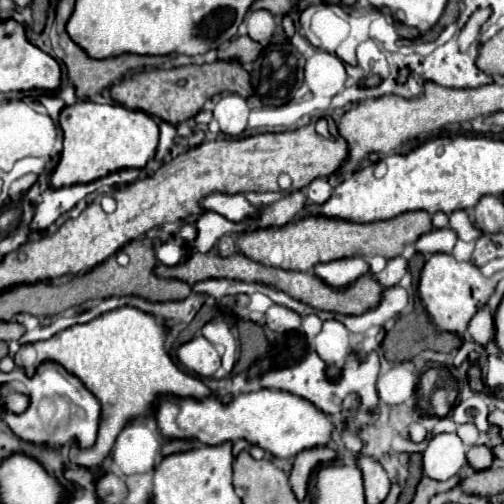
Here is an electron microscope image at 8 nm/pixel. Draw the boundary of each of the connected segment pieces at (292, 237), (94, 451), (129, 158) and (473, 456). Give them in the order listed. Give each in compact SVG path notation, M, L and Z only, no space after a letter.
M412 211L398 215L396 219L376 223L348 223L342 219L306 217L292 221L284 227L272 227L254 233L242 233L238 237L238 249L252 261L268 267L280 267L286 271L310 271L318 263L336 261L354 255L382 255L386 259L402 255L406 243L414 243L420 235L432 231L432 215L428 211Z
M120 307L120 309L114 309L114 311L108 311L100 317L96 317L94 321L90 323L84 323L84 325L74 325L74 327L68 327L60 333L56 333L52 339L46 339L46 341L36 341L32 345L22 345L14 357L14 363L28 371L36 365L40 365L42 361L56 361L60 363L68 373L72 373L74 377L78 377L84 387L88 391L94 393L94 397L98 399L98 403L102 405L102 415L100 415L100 429L98 429L98 439L94 443L94 447L90 449L80 449L78 445L72 445L70 447L70 461L80 465L80 467L98 467L102 465L102 461L108 457L118 433L134 419L138 417L154 417L156 415L156 403L162 399L162 397L168 397L168 395L180 395L180 399L192 395L192 399L204 399L204 395L212 395L212 389L208 385L204 385L204 381L192 373L184 373L176 363L174 359L170 357L170 353L166 351L164 343L170 335L170 327L164 323L164 321L158 321L154 315L150 313L144 313L136 307Z
M80 101L64 107L60 113L60 127L64 131L64 149L58 169L52 173L52 187L74 183L90 183L120 169L144 169L156 155L160 127L144 111L132 111L124 105L100 105Z
M474 445L468 455L466 455L466 461L468 465L474 469L474 471L484 471L488 467L494 465L494 453L490 447L486 445Z

